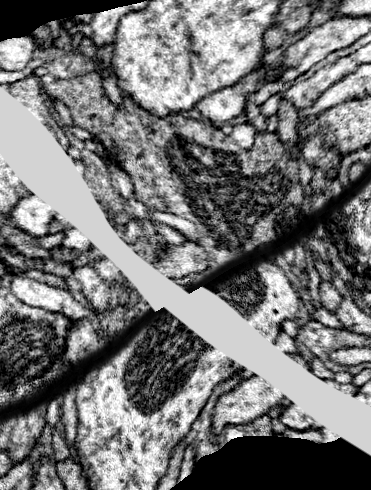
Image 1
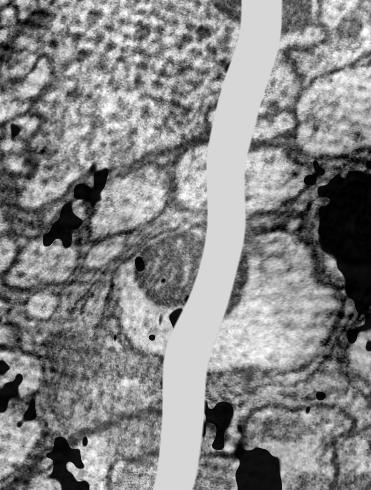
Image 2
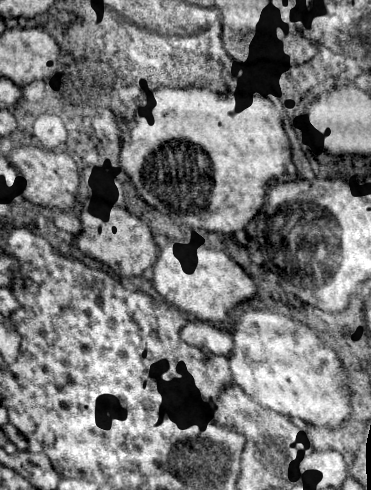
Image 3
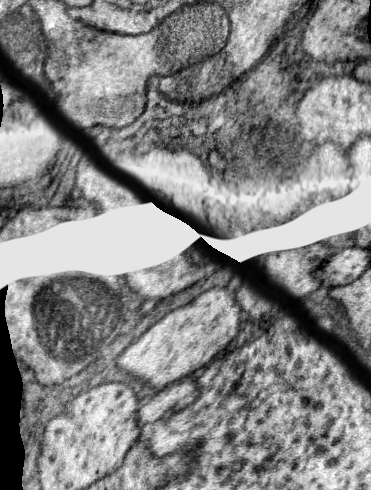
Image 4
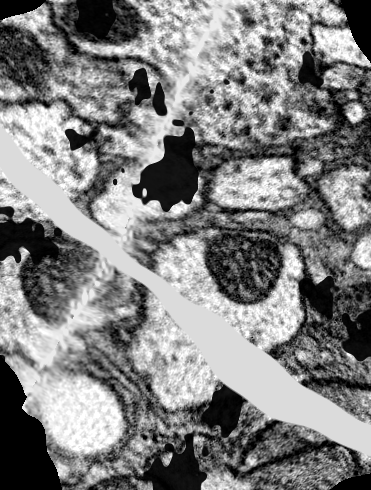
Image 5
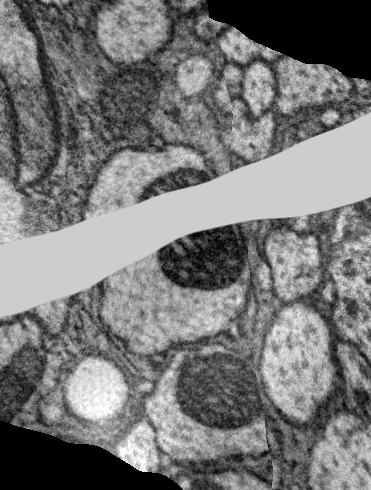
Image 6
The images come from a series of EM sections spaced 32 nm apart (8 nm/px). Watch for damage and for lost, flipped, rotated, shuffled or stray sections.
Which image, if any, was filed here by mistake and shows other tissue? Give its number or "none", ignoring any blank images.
1

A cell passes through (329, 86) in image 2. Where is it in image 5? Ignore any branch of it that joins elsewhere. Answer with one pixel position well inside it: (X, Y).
(43, 159)

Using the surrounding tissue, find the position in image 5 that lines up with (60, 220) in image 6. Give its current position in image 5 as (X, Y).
(203, 434)

